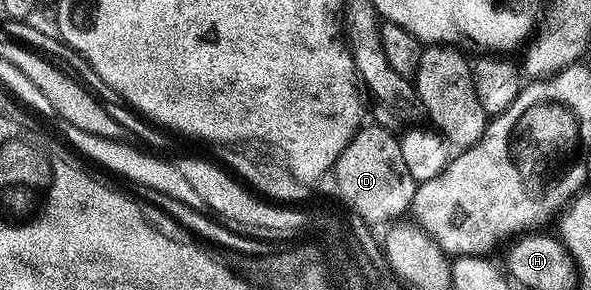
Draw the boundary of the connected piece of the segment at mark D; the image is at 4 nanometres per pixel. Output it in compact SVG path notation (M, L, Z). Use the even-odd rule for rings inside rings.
M365 125L360 131L356 131L347 149L343 149L343 153L337 158L335 170L340 201L345 202L346 208L366 224L392 224L413 206L418 182L411 177L410 170L403 162L400 138L381 127Z

